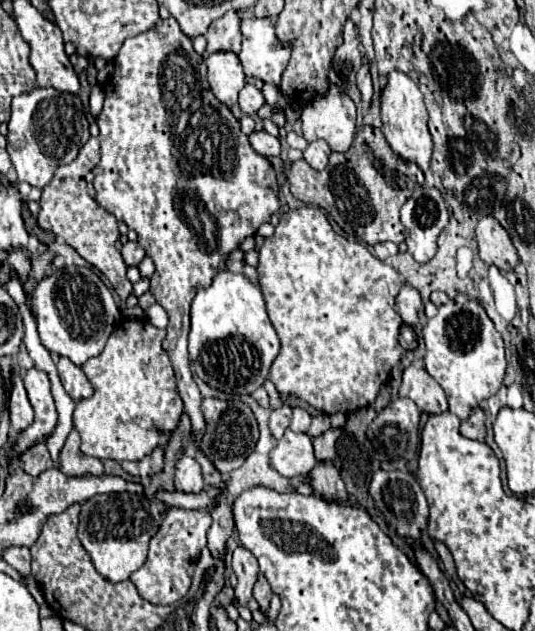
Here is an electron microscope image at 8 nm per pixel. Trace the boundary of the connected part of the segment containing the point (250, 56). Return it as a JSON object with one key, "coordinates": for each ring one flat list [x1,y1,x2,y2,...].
{"coordinates":[[243,18,241,20,243,48,239,60,247,78,259,78,265,84,279,86,281,74,287,68,291,46,281,44,275,36,275,22,271,18]]}

